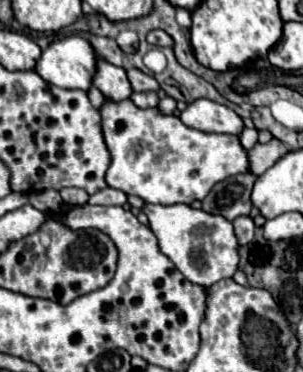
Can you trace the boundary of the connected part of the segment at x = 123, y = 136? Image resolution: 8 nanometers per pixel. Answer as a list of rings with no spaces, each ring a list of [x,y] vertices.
[[[105,100],[101,112],[103,120],[103,134],[107,148],[111,152],[111,166],[107,170],[107,186],[119,188],[125,194],[137,194],[145,202],[153,204],[191,204],[195,200],[203,200],[209,190],[225,180],[227,176],[241,174],[249,168],[247,162],[247,150],[241,146],[237,136],[229,134],[203,134],[199,130],[193,130],[185,126],[177,116],[163,116],[157,112],[157,108],[141,110],[131,100],[123,102],[111,102]]]

